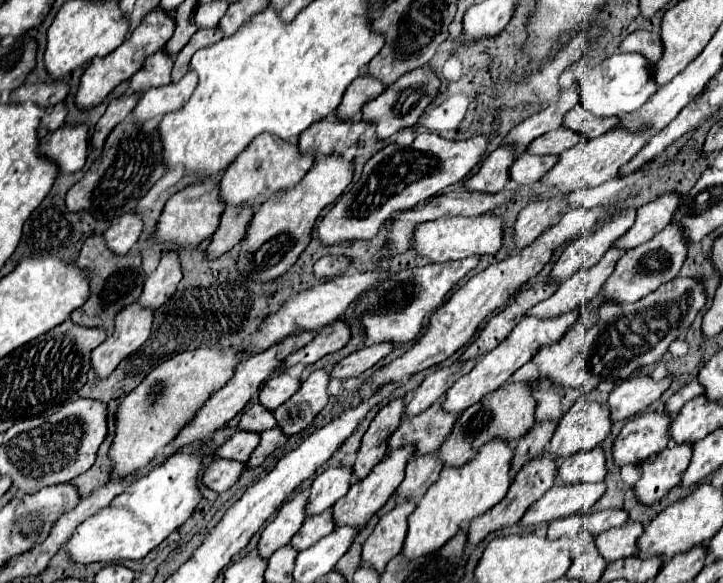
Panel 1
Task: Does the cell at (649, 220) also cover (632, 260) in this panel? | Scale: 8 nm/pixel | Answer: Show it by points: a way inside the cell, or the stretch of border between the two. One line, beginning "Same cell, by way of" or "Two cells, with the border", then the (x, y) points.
Two cells, with the border (628, 250), (646, 243), (675, 220)

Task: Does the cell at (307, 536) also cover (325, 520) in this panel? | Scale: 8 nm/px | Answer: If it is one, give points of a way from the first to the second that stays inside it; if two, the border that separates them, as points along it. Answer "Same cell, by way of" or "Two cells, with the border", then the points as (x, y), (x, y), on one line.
Same cell, by way of (318, 531)

